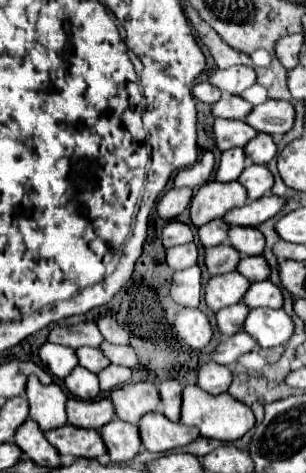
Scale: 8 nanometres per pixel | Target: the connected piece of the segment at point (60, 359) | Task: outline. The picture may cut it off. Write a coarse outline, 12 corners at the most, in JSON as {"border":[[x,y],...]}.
{"border":[[42,344],[38,356],[58,378],[78,364],[72,348]]}

